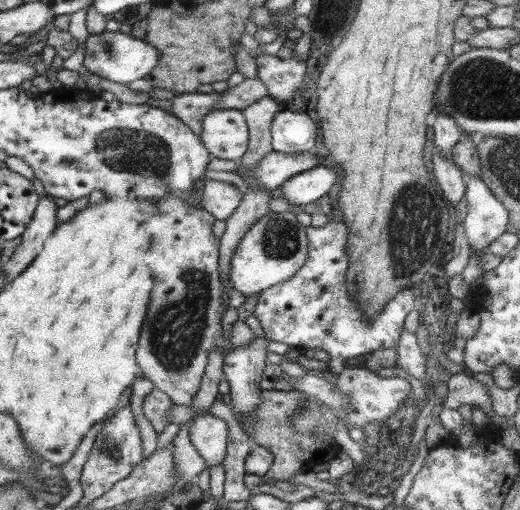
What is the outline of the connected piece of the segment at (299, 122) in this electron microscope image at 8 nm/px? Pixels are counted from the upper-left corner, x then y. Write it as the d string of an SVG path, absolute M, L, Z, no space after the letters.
M281 109L271 121L271 148L285 154L303 154L312 151L317 133L318 124L306 114Z

